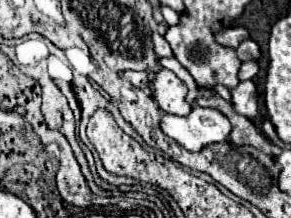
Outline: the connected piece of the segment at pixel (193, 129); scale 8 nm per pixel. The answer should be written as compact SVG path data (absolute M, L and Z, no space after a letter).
M197 103L191 107L191 113L185 117L179 115L163 115L161 117L161 131L175 139L189 151L199 151L205 145L227 141L231 123L227 117L217 109L199 107Z

